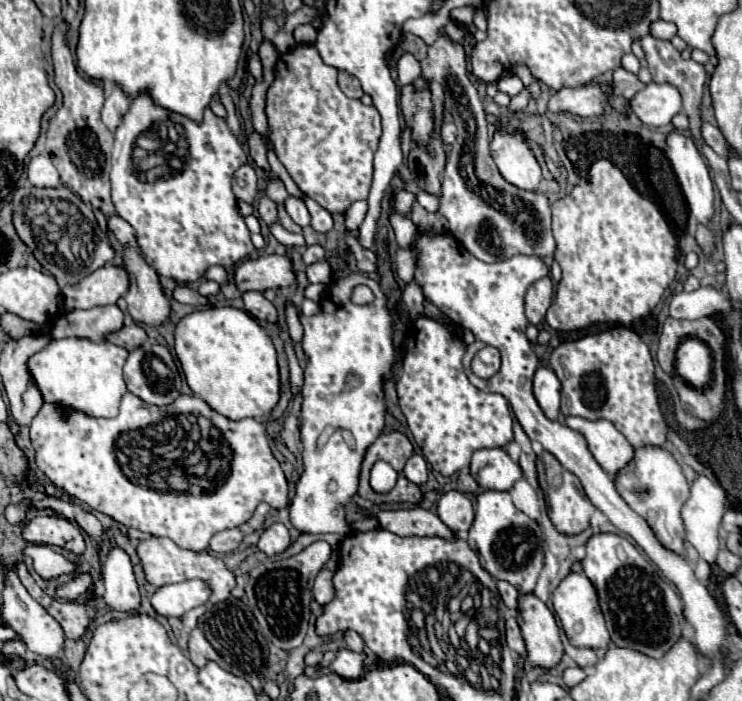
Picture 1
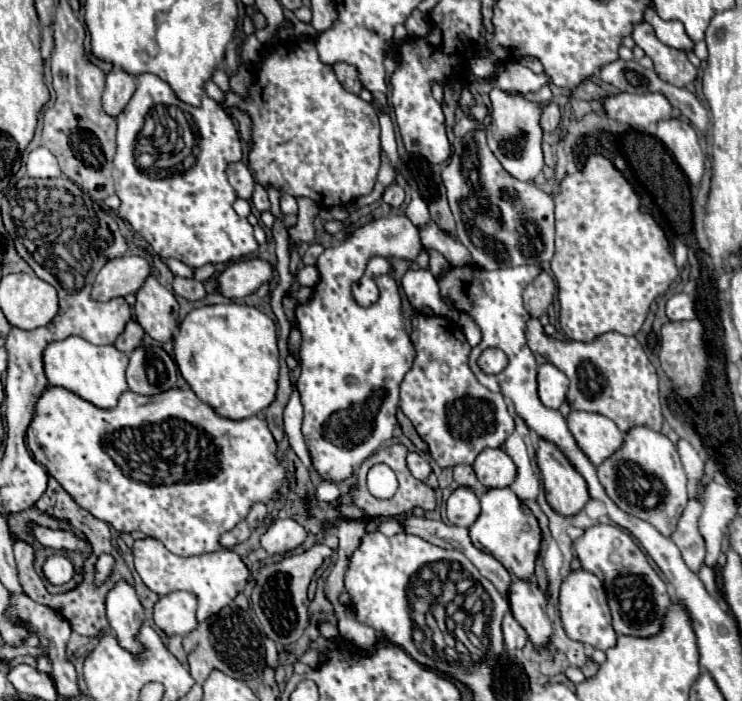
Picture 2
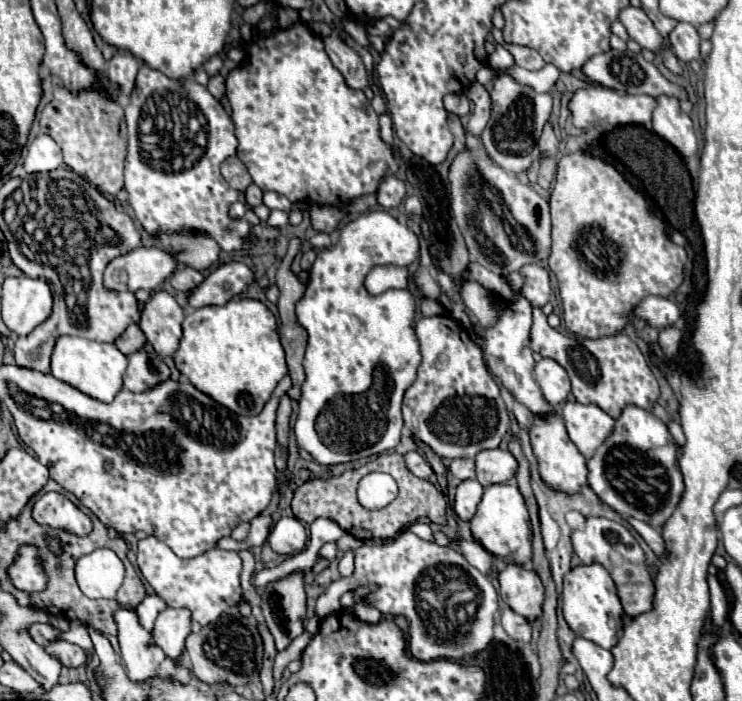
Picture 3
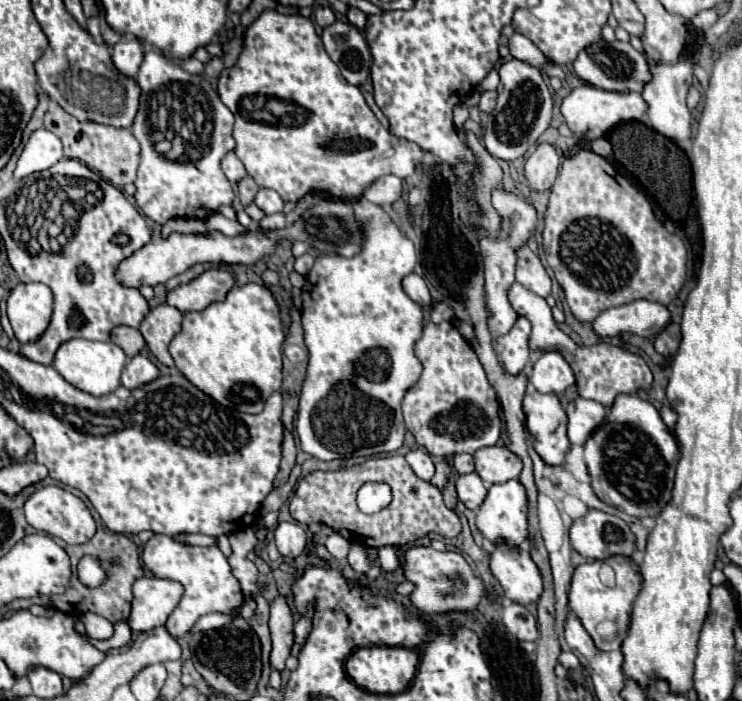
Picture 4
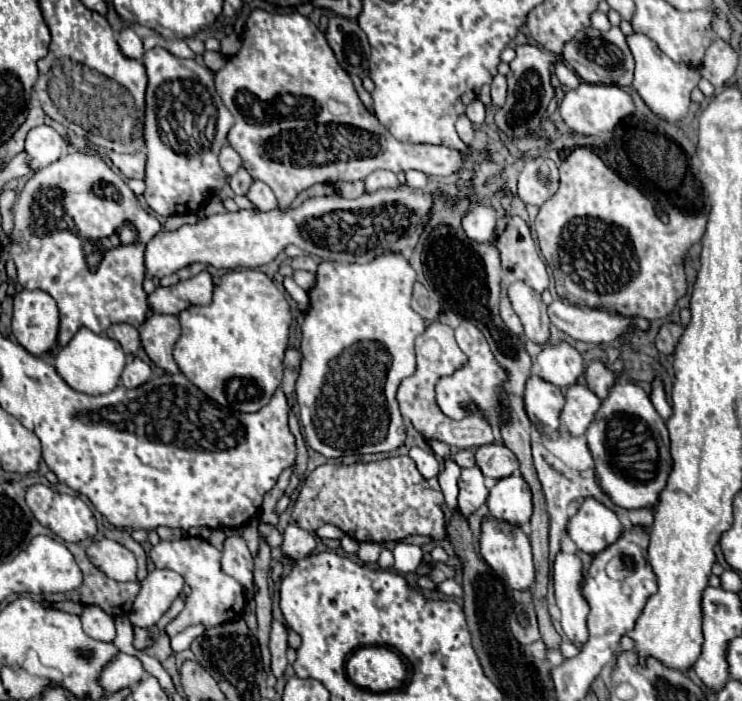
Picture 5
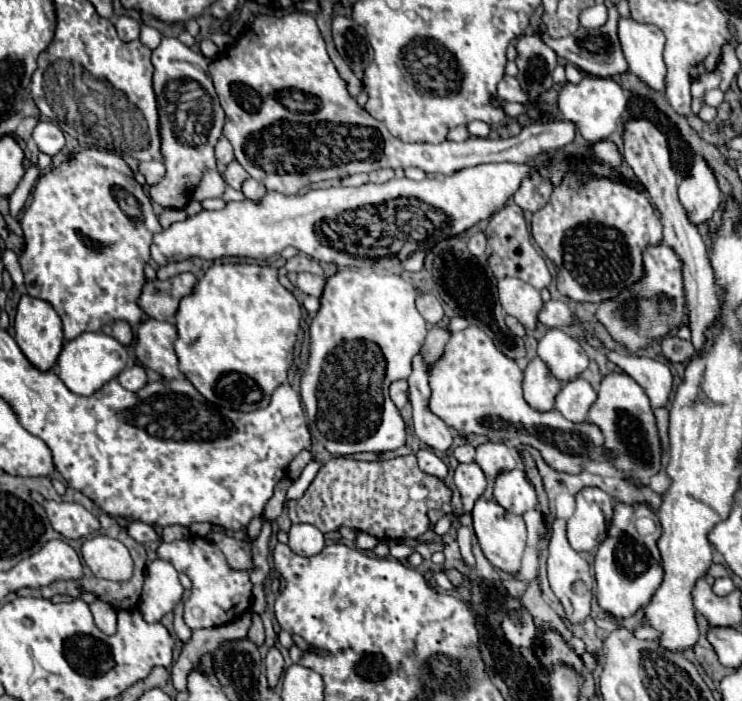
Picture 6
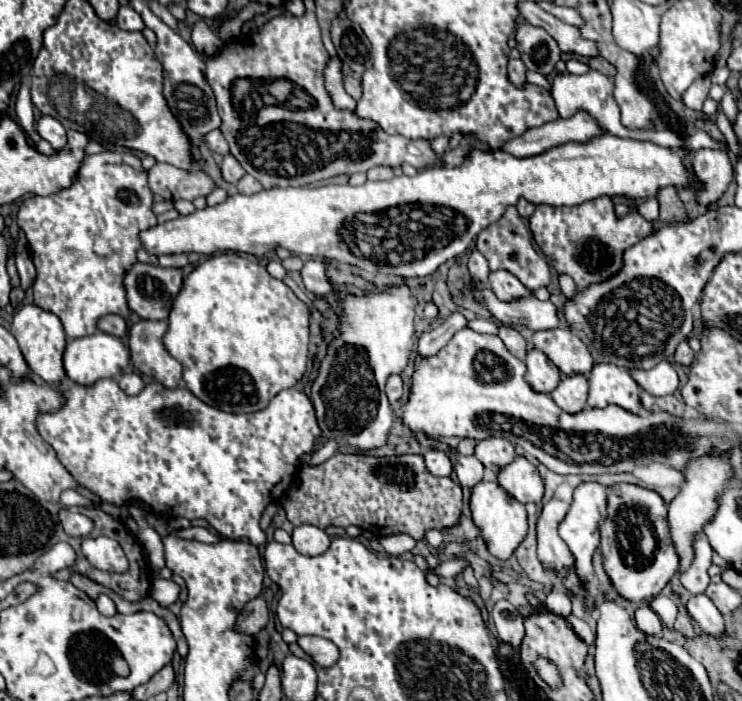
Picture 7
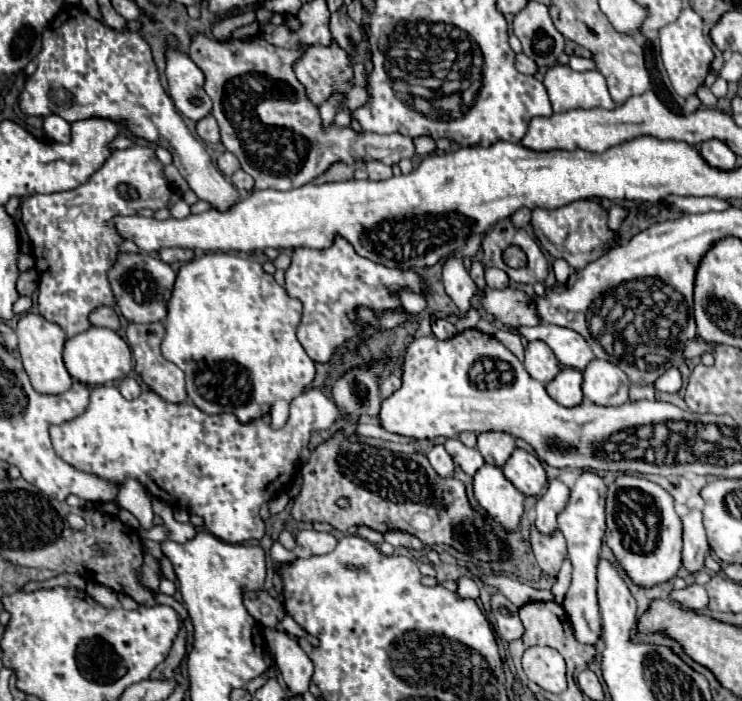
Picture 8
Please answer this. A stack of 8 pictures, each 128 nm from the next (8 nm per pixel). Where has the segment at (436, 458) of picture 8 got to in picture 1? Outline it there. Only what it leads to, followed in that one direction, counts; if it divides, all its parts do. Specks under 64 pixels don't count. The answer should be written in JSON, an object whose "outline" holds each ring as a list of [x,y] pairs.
{"outline":[[[420,454],[410,456],[404,470],[402,470],[402,474],[404,474],[404,478],[408,478],[410,482],[414,482],[418,486],[424,484],[428,480],[428,464],[426,464],[424,456],[420,456]]]}

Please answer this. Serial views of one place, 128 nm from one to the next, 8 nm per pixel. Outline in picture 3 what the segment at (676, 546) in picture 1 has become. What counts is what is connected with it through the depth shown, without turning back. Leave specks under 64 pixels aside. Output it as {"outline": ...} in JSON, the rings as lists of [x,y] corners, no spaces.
{"outline":[[[628,406],[616,420],[606,444],[588,460],[588,484],[618,514],[662,528],[684,494],[684,478],[680,470],[676,472],[676,464],[678,446],[666,424],[652,412]]]}

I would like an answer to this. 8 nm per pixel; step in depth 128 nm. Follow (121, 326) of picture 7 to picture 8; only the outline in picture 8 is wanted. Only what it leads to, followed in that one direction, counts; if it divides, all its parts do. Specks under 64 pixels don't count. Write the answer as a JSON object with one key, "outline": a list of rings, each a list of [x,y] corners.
{"outline":[[[98,308],[90,314],[90,322],[92,326],[102,326],[102,328],[110,328],[110,330],[120,330],[120,316],[116,314],[114,308]]]}

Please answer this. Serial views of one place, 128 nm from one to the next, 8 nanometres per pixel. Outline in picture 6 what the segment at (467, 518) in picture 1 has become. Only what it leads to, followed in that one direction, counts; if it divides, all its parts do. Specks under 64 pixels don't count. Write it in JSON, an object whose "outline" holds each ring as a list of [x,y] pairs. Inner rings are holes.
{"outline":[[[472,462],[472,464],[458,464],[456,474],[454,474],[454,482],[456,482],[456,488],[460,490],[460,496],[462,496],[464,514],[470,514],[474,504],[476,504],[476,500],[486,490],[484,472],[482,472],[482,468],[478,468],[476,462]],[[460,526],[460,528],[458,528],[458,544],[460,544],[460,552],[462,552],[462,558],[464,558],[466,566],[468,566],[468,568],[474,568],[474,556],[472,556],[470,540],[472,540],[472,530],[470,530],[468,526]]]}

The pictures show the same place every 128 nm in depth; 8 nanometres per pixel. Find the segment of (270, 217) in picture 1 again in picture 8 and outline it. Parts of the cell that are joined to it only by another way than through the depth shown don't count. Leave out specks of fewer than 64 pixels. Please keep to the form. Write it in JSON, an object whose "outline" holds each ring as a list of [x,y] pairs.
{"outline":[[[232,152],[220,154],[218,160],[216,160],[216,164],[218,164],[220,172],[222,172],[228,180],[230,180],[230,176],[232,176],[236,170],[240,170],[240,162],[238,162],[238,158],[236,158]]]}

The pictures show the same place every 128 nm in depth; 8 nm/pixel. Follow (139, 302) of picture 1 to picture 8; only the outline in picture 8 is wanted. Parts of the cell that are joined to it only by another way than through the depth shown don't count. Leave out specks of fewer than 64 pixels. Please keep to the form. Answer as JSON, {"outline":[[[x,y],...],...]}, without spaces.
{"outline":[[[154,322],[154,324],[130,324],[126,334],[128,334],[128,346],[132,350],[134,356],[134,370],[136,374],[142,378],[142,382],[146,382],[158,396],[162,396],[168,402],[182,402],[186,400],[186,390],[184,390],[184,372],[168,362],[162,352],[160,352],[160,342],[164,338],[164,324],[162,322]]]}

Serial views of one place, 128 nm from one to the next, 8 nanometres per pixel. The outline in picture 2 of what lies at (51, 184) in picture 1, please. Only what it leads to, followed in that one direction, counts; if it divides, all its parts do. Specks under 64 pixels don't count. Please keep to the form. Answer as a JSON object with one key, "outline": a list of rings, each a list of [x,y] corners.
{"outline":[[[44,146],[34,148],[28,154],[26,166],[28,166],[30,178],[58,178],[58,176],[62,176],[62,172],[58,168],[58,160],[54,160],[50,150],[46,150]]]}

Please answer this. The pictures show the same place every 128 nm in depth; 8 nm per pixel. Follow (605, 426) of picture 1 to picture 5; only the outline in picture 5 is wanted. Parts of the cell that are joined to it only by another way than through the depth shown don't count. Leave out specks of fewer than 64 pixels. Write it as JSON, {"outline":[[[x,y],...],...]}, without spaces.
{"outline":[[[574,384],[568,388],[566,404],[562,410],[562,426],[568,430],[570,436],[582,436],[590,422],[594,420],[600,408],[600,398],[590,392],[584,384]]]}

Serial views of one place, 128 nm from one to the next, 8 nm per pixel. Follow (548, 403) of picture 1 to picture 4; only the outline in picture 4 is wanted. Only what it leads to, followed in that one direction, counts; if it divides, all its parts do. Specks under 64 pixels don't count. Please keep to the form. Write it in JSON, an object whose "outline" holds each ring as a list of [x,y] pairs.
{"outline":[[[544,352],[532,368],[530,384],[540,394],[562,394],[574,384],[574,372],[558,352]]]}

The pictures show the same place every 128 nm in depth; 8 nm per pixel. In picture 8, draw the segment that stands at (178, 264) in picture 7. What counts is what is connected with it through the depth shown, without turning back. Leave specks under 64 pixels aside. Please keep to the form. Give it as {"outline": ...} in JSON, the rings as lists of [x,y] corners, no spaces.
{"outline":[[[164,248],[164,250],[160,252],[160,258],[162,258],[162,262],[166,262],[166,264],[182,262],[182,260],[184,260],[184,250],[182,250],[182,248]]]}

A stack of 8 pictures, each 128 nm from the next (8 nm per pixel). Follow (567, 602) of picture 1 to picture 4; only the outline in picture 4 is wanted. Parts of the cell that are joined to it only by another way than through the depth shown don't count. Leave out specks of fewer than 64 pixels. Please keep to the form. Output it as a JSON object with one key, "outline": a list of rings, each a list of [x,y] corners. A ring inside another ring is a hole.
{"outline":[[[612,556],[608,558],[608,566],[616,572],[616,584],[614,588],[608,588],[606,584],[600,582],[600,560],[586,562],[578,566],[572,574],[570,582],[570,592],[568,592],[568,606],[570,612],[582,622],[586,632],[592,636],[596,646],[600,650],[620,650],[622,640],[626,638],[626,632],[630,628],[630,604],[638,596],[638,588],[642,588],[642,578],[638,572],[638,564],[632,558],[626,556]],[[610,626],[610,628],[608,628]]]}

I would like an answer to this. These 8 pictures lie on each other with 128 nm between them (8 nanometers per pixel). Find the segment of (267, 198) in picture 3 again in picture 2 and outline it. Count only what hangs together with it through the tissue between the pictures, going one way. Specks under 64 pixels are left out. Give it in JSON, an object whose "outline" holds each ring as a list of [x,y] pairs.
{"outline":[[[282,194],[282,200],[280,200],[280,208],[284,214],[298,214],[298,204],[296,204],[296,198],[292,194]]]}

